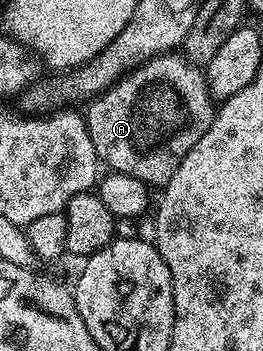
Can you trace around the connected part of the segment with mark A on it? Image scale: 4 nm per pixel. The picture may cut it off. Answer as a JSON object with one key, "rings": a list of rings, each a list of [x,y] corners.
{"rings":[[[178,53],[156,55],[118,79],[102,95],[96,95],[84,107],[86,128],[92,137],[99,160],[106,163],[111,172],[119,171],[136,177],[150,189],[161,189],[176,173],[180,161],[204,137],[208,125],[212,125],[216,110],[215,100],[210,97],[206,77],[201,67],[195,67],[189,59]]]}

